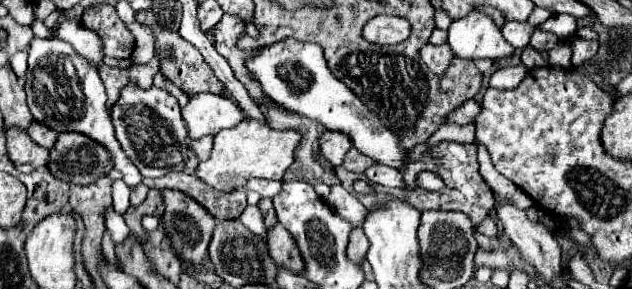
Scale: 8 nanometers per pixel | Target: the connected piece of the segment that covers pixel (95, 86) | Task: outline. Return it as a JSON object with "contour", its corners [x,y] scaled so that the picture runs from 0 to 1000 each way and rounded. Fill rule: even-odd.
{"contour":[[[55,131],[46,166],[46,235],[43,235],[43,367],[52,394],[52,415],[71,429],[90,457],[128,457],[160,498],[179,561],[179,581],[195,602],[195,630],[204,651],[223,637],[226,609],[217,574],[198,540],[191,498],[182,478],[179,429],[169,388],[169,325],[166,298],[153,256],[153,235],[138,215],[119,166],[100,138],[65,138]]]}

